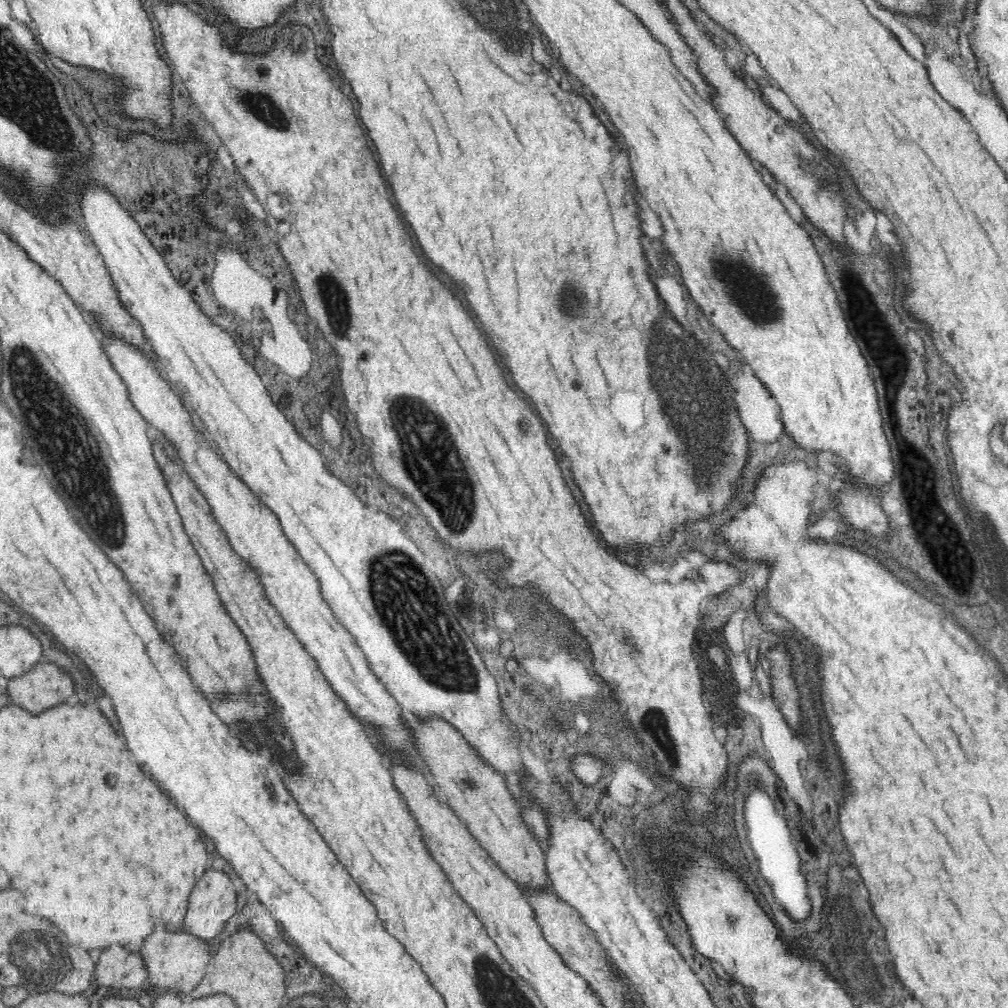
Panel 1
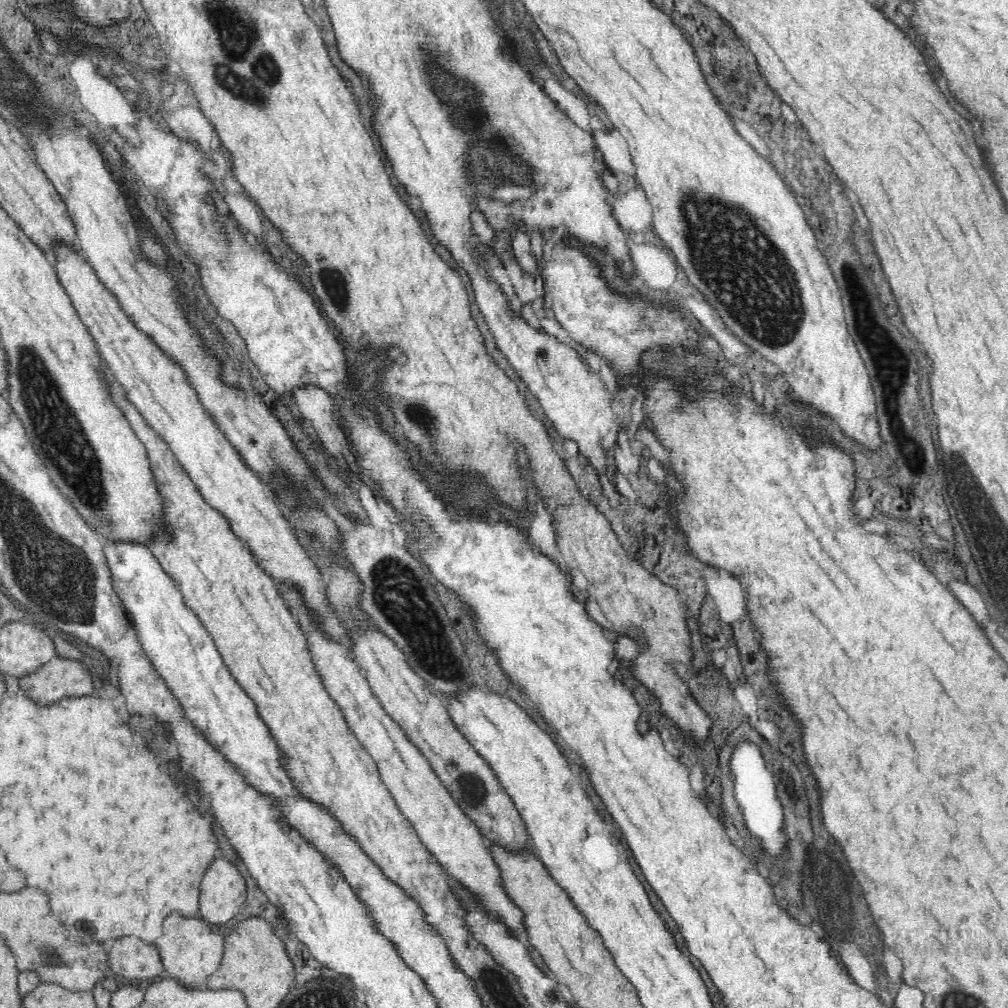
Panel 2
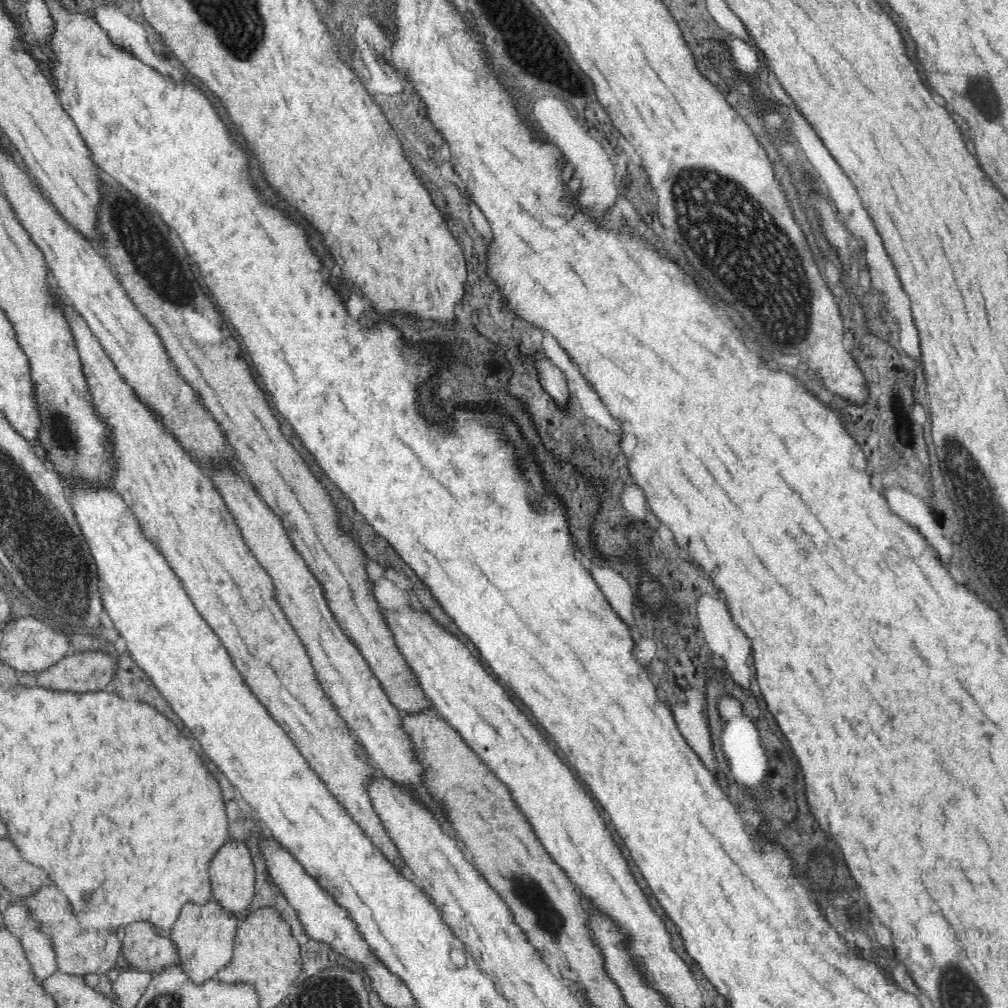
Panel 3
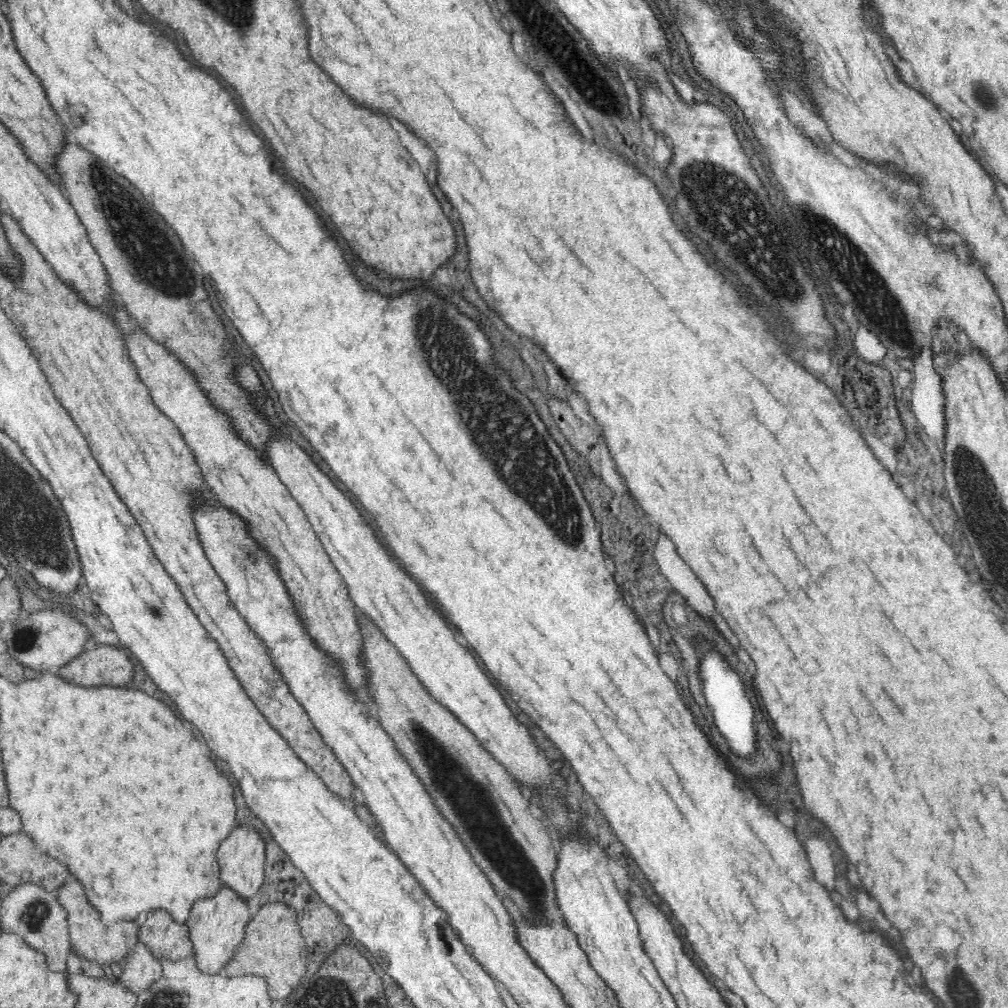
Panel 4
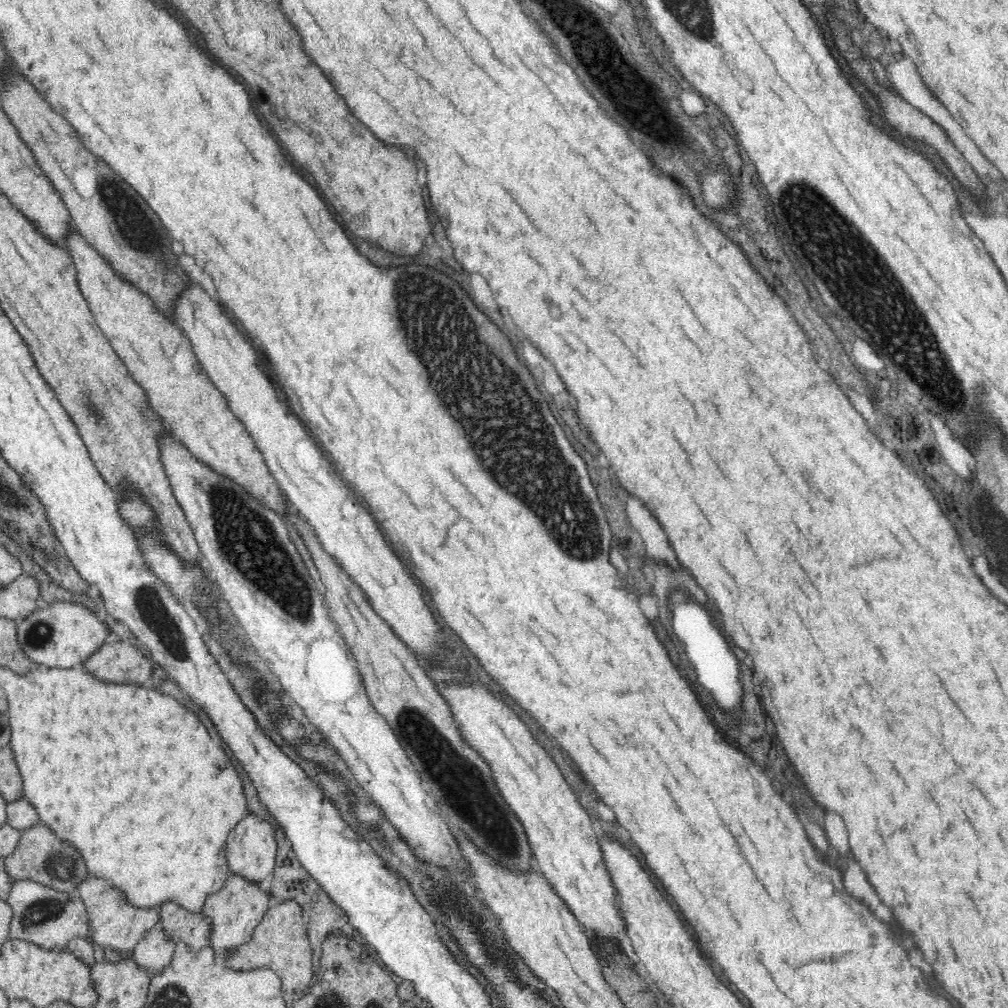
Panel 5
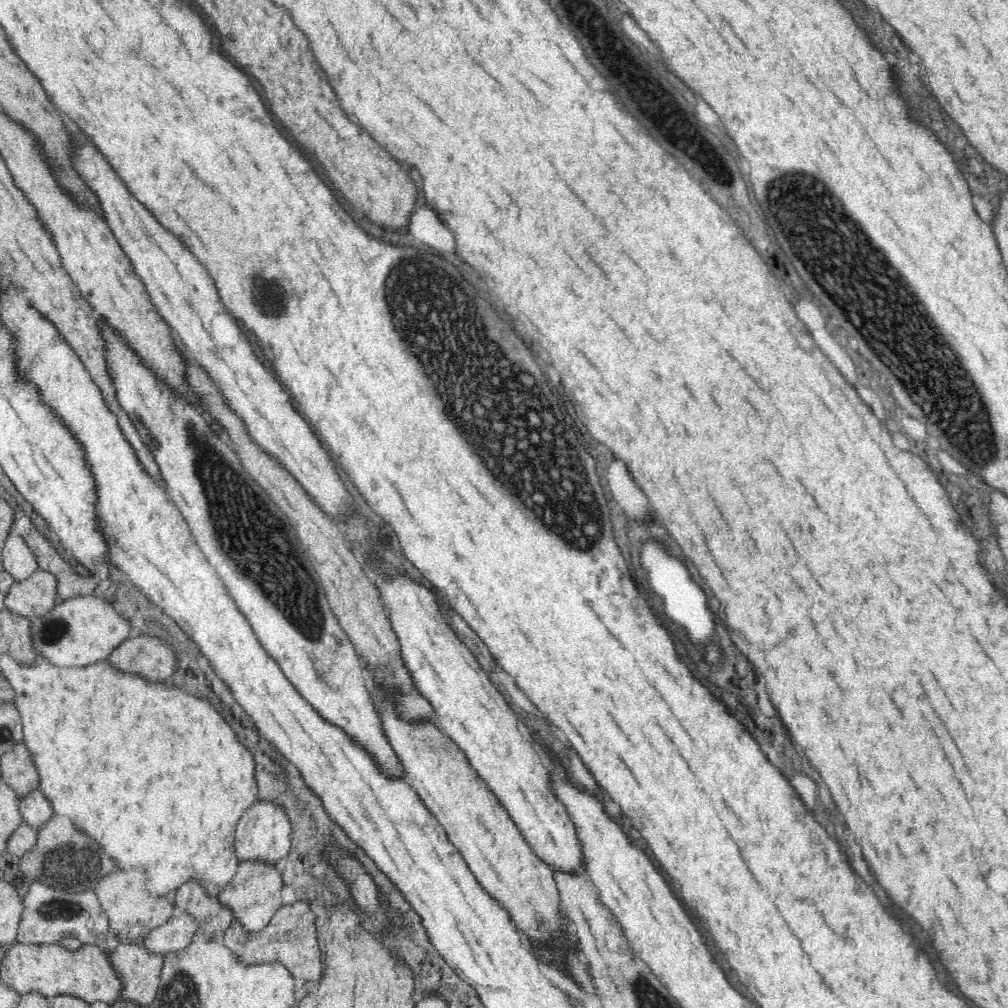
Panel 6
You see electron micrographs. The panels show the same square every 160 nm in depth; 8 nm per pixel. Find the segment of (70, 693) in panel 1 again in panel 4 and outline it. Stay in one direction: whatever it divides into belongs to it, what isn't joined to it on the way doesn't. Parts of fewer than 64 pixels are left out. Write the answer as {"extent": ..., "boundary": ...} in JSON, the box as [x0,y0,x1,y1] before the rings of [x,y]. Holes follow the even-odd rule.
{"extent":[57,644,134,687],"boundary":[[[91,644],[62,666],[57,674],[70,683],[86,687],[129,687],[134,676],[134,664],[121,645]]]}

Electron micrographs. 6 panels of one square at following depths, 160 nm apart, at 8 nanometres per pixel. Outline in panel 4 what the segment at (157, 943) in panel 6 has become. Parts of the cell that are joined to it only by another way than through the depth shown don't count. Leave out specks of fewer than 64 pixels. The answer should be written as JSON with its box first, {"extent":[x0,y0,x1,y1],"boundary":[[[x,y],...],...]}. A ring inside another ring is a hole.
{"extent":[120,941,163,996],"boundary":[[[140,941],[125,957],[125,960],[120,981],[136,996],[163,975],[162,960],[156,959],[150,947],[146,947]]]}

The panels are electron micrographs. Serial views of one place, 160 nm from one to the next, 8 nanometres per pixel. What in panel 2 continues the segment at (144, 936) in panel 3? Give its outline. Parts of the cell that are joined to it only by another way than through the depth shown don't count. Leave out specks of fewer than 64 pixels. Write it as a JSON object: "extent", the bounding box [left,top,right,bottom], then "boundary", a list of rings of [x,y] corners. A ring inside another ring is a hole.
{"extent":[107,937,167,986],"boundary":[[[138,937],[112,940],[107,944],[107,953],[110,969],[120,983],[145,986],[155,976],[167,972],[154,943]]]}

